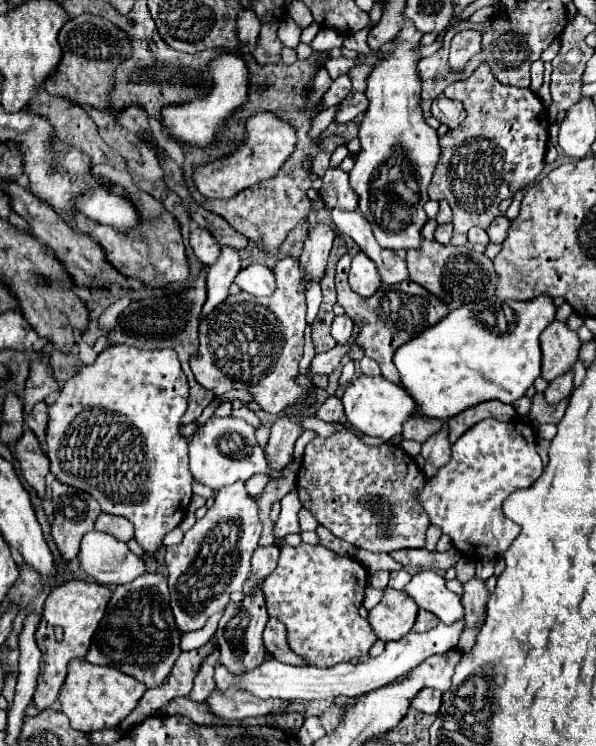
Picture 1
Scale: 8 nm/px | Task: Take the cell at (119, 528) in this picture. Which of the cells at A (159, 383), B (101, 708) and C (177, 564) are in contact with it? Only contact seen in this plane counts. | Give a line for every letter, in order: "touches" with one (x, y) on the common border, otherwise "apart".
A: touches (122, 517)
B: apart
C: apart

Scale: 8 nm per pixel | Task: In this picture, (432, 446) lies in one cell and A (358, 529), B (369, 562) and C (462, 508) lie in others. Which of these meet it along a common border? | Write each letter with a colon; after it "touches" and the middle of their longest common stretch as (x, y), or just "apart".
A: touches (423, 474)
B: apart
C: touches (443, 465)

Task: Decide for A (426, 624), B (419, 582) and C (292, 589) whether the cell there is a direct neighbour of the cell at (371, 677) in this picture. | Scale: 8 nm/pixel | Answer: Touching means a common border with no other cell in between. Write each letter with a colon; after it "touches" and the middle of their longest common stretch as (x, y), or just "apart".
A: touches (425, 631)
B: touches (451, 623)
C: touches (328, 667)

